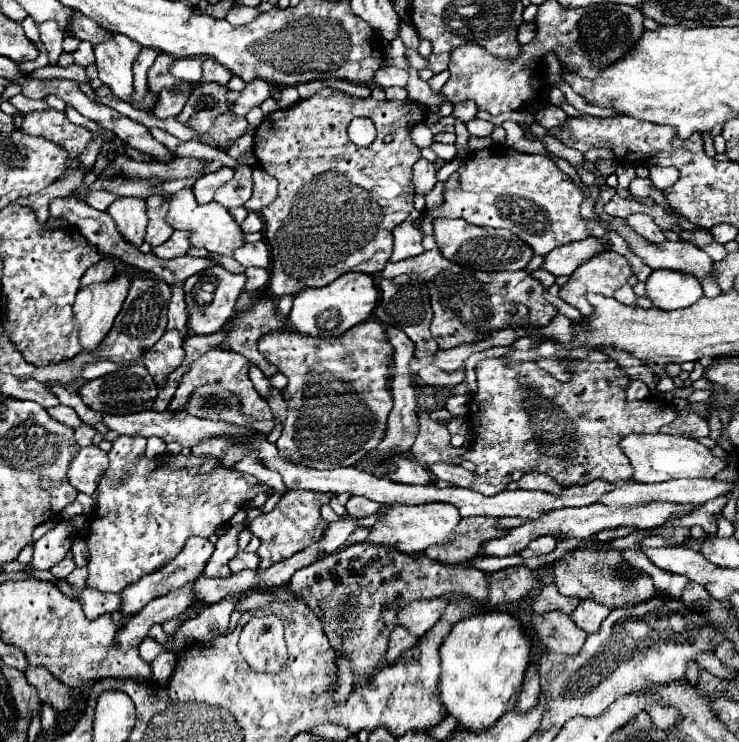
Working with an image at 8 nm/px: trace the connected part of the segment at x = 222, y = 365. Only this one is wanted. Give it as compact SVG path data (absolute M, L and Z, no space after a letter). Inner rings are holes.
M212 349L212 351L204 353L198 361L192 363L192 369L190 369L190 371L184 375L184 379L180 381L180 385L178 385L178 389L176 389L176 395L174 395L172 403L170 403L170 409L172 409L172 411L182 411L184 405L188 403L188 399L190 399L190 393L192 393L194 389L198 389L198 387L202 387L202 385L210 385L210 383L218 383L221 381L230 391L234 391L234 393L240 397L242 409L246 411L248 417L252 417L252 419L272 419L272 413L270 413L270 407L268 407L266 399L262 399L262 397L258 395L258 391L254 389L254 385L252 385L252 381L249 379L248 371L250 365L252 365L252 363L250 363L246 357L242 357L242 355L234 353L234 351Z

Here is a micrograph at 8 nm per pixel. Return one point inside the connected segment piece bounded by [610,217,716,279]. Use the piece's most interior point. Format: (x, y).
(677, 255)

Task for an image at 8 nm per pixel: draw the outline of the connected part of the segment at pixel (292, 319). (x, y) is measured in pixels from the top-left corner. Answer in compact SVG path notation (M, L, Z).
M350 273L340 275L334 283L326 287L308 287L294 297L292 311L288 315L288 325L308 337L338 337L371 317L378 304L379 292L372 275Z

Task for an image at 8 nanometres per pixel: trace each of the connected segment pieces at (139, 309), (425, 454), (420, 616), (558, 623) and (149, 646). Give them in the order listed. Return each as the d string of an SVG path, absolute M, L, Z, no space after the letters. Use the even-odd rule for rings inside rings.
M148 277L148 279L134 279L132 287L128 291L128 297L114 319L112 329L108 331L106 339L94 349L94 351L80 351L74 359L62 361L54 367L42 367L34 369L32 379L42 381L42 383L74 383L74 379L82 381L82 369L86 363L96 363L96 361L114 361L114 363L132 363L144 357L144 353L164 335L166 331L166 309L170 301L170 285L158 277Z
M420 411L420 429L412 445L412 453L422 465L430 465L438 461L452 463L456 455L462 455L462 449L450 445L450 431L446 427L434 423L428 413Z
M420 599L414 603L406 603L398 613L398 625L406 627L412 635L422 637L444 613L446 599Z
M550 611L546 613L546 617L532 615L532 619L534 619L536 637L542 641L542 645L548 651L554 653L576 655L588 637L582 629L574 625L574 621L568 615L558 611Z
M146 637L142 643L140 643L140 647L138 647L138 651L140 651L140 657L144 659L144 661L152 661L154 657L158 657L164 649L162 649L162 645L160 643L156 643L154 639L150 639L150 637Z

